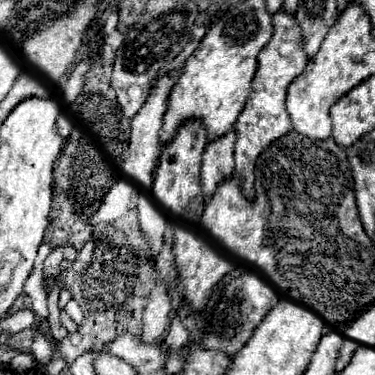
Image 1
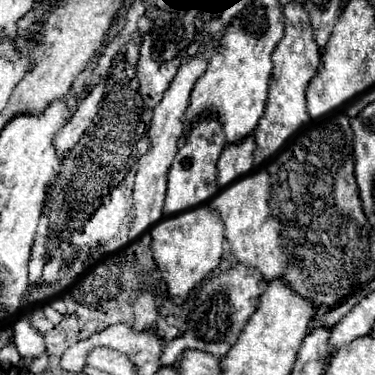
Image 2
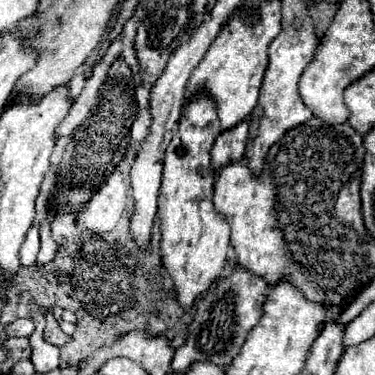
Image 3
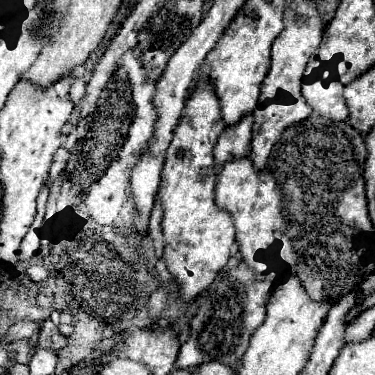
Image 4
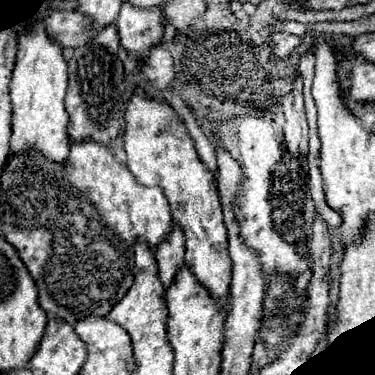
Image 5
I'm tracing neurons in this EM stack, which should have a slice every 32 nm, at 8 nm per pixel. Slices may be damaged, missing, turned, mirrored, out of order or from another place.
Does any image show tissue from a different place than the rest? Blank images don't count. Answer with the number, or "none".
none

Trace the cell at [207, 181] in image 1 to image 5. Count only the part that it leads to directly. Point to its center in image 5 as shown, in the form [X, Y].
[169, 256]

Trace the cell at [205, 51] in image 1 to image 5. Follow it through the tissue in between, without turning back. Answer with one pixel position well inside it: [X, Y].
[193, 327]

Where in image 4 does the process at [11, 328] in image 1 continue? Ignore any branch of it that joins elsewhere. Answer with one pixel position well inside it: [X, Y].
[22, 330]

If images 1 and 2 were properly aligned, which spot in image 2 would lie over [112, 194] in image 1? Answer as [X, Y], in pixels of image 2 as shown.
[100, 218]

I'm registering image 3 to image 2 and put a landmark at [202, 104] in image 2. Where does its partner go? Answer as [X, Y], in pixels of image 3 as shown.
[196, 94]

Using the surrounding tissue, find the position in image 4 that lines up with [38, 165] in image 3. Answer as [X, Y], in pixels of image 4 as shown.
[39, 167]

